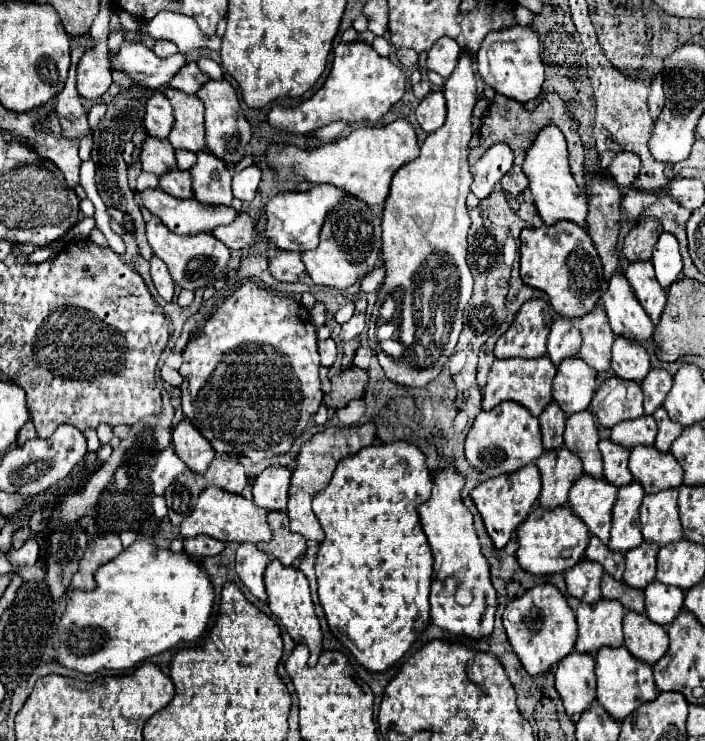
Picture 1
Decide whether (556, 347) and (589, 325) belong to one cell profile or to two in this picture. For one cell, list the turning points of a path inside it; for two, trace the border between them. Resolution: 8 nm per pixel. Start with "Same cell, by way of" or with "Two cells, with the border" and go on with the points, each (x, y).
Two cells, with the border (576, 321), (580, 334), (582, 335), (582, 345), (578, 356)

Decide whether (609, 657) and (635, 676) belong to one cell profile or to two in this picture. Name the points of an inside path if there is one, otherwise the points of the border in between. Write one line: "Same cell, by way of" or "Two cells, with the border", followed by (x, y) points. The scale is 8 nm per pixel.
Same cell, by way of (619, 682)

